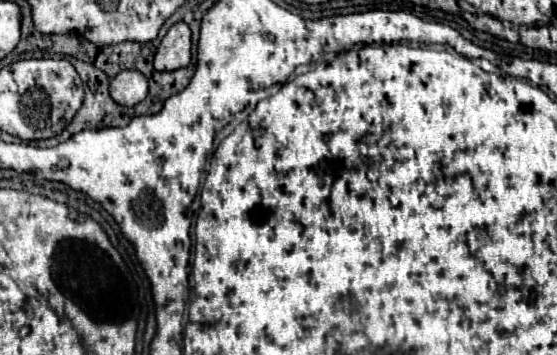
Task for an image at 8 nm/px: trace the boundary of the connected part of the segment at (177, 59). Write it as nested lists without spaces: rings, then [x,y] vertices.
[[[178,22],[162,38],[154,56],[154,68],[158,72],[170,72],[184,68],[188,64],[190,64],[190,28],[186,22]]]

